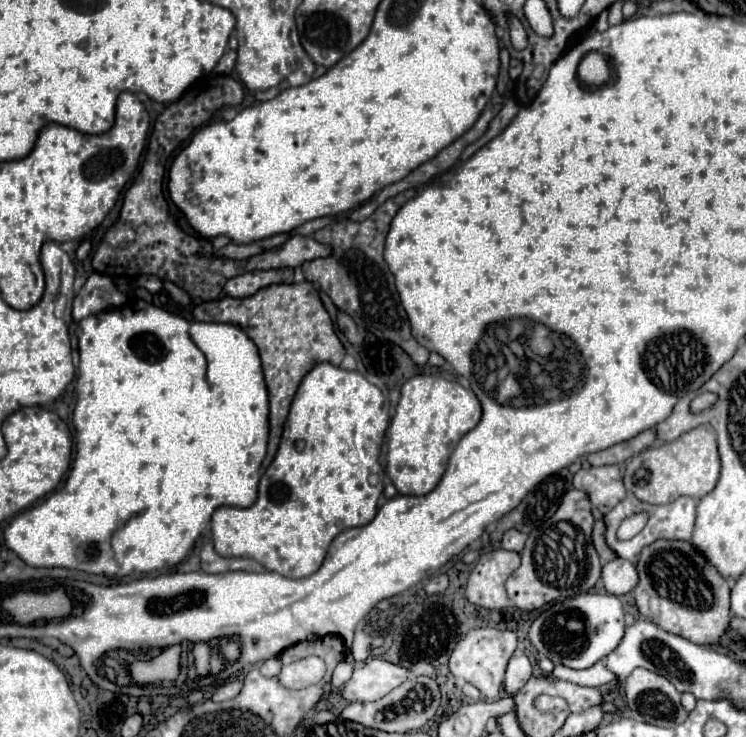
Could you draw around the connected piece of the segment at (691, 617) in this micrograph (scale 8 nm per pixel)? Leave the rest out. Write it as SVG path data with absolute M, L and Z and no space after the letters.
M654 541L642 549L636 565L640 583L634 589L638 611L668 633L698 645L718 645L730 625L728 581L688 541Z

